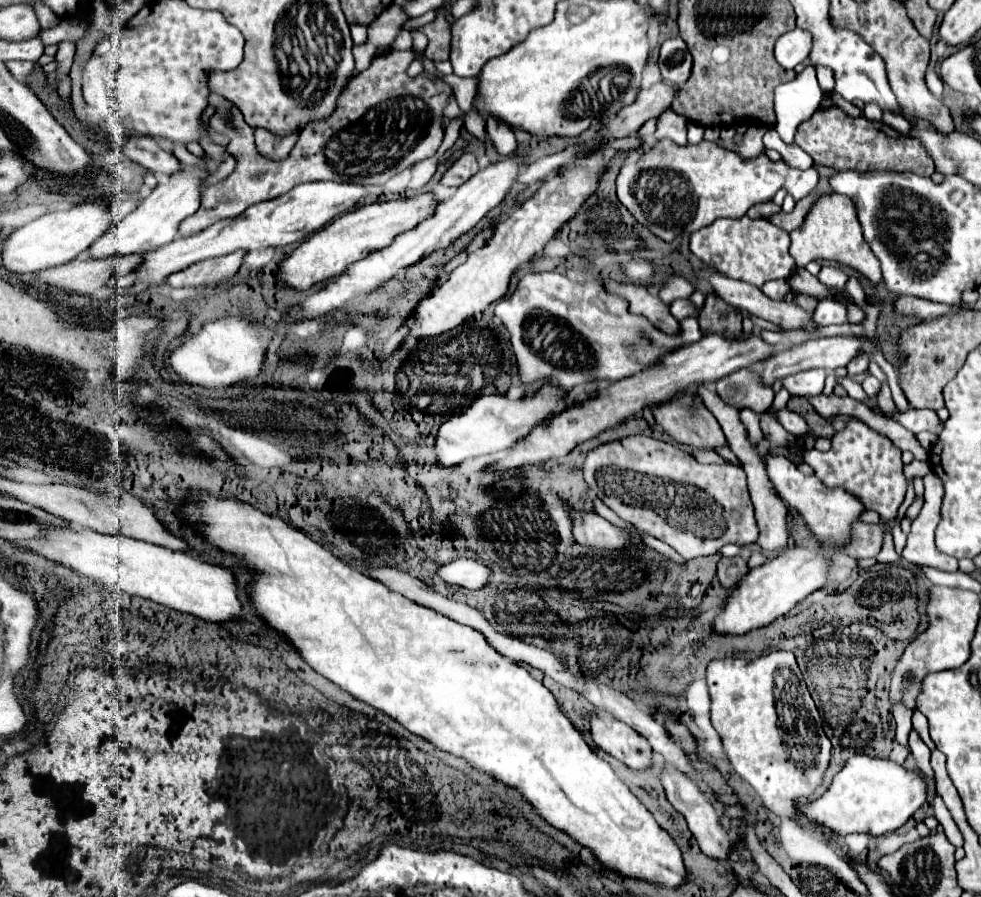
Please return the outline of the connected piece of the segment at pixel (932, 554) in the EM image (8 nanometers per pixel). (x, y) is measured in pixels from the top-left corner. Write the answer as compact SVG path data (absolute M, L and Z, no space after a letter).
M928 473L924 477L924 487L926 487L924 507L918 513L918 517L912 521L912 531L908 533L908 541L902 551L902 557L908 563L930 565L936 569L958 569L958 561L948 555L942 555L934 545L934 531L940 521L944 487L934 473Z

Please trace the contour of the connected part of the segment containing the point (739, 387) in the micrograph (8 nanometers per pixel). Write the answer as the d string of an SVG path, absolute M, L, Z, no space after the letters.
M740 369L720 381L716 381L718 395L734 405L734 407L748 407L756 413L764 413L774 399L774 391L760 379L760 373L750 369Z

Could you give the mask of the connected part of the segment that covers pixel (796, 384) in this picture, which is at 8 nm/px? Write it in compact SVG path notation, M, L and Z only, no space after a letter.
M812 369L812 371L800 371L796 375L788 375L782 379L782 385L790 391L790 395L796 397L812 397L820 395L824 389L826 371Z

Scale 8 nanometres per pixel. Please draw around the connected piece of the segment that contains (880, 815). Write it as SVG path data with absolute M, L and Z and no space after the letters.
M856 755L848 759L844 769L834 777L830 789L816 801L798 805L800 813L810 821L824 825L824 837L870 833L874 837L892 833L902 827L926 801L926 783L918 771L906 771L888 759Z

